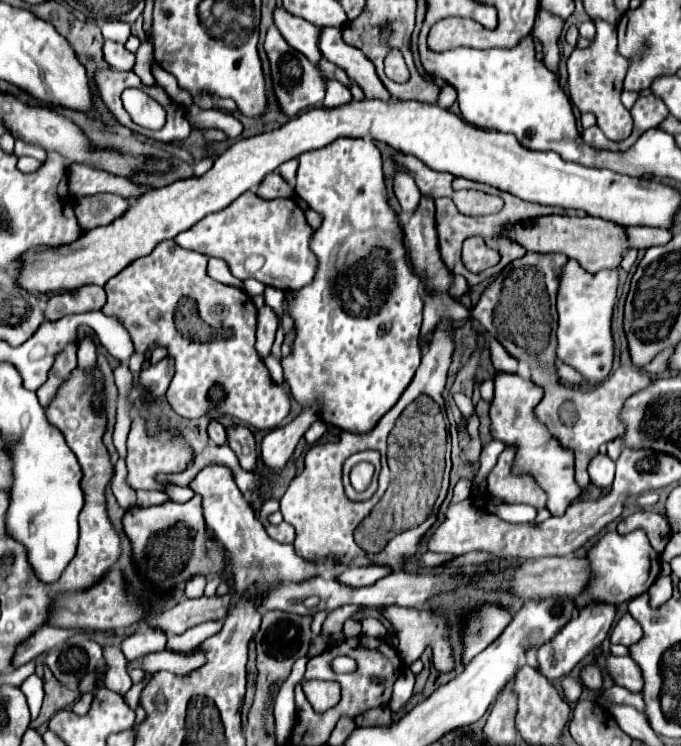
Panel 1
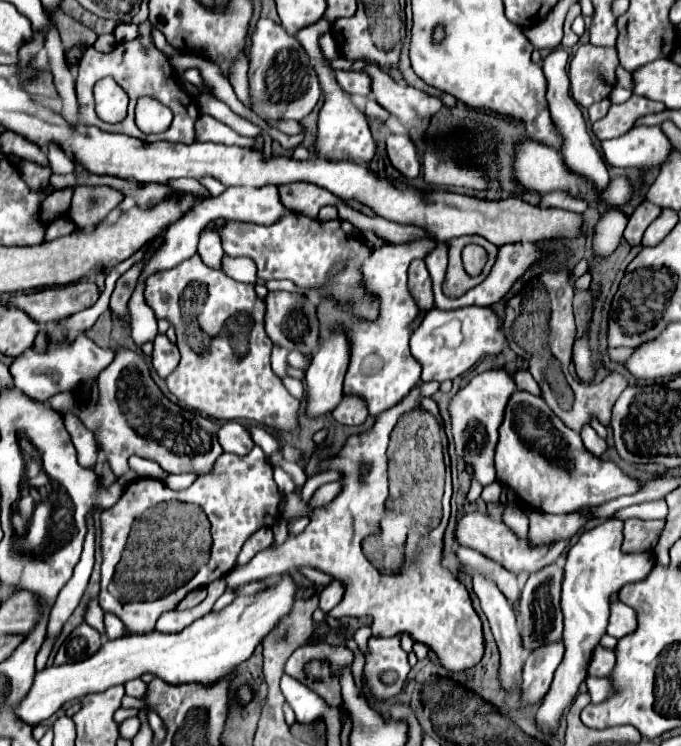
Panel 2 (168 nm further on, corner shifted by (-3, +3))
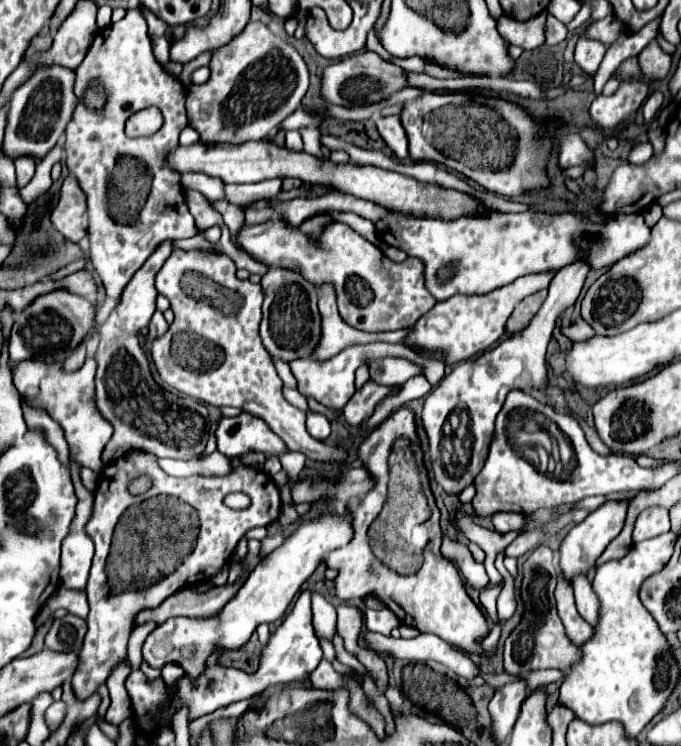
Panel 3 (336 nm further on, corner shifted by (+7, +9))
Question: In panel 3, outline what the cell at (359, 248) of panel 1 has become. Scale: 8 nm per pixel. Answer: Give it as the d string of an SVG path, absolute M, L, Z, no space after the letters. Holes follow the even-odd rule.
M382 358L382 360L374 360L368 362L370 364L370 376L372 380L376 380L378 384L386 384L386 386L402 386L408 378L424 374L424 368L410 362L410 360L402 360L402 358Z

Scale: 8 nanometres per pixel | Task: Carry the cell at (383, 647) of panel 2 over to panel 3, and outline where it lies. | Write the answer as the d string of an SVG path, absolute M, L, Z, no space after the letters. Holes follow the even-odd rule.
M382 608L382 610L366 610L366 626L368 626L370 632L380 632L384 636L390 636L392 628L400 626L400 620L388 608Z

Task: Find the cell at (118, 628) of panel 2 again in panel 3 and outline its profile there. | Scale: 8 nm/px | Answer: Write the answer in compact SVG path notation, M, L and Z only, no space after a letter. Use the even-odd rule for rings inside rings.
M58 588L46 602L46 606L42 608L42 614L36 616L36 626L42 626L50 614L58 608L64 608L68 610L70 614L76 614L80 618L86 618L88 616L88 604L86 604L86 594L84 590L64 590L64 588Z

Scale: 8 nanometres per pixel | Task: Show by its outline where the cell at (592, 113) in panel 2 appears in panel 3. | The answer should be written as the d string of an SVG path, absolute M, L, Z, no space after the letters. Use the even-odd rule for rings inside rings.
M660 18L652 20L650 24L646 24L646 26L644 26L642 30L638 30L636 34L624 34L624 36L620 36L620 38L606 50L604 60L602 60L602 64L600 64L600 68L598 68L596 76L594 76L594 92L596 92L596 96L602 94L602 86L606 84L606 80L616 72L616 68L618 68L624 60L628 60L628 58L632 58L632 56L638 56L638 54L642 52L642 48L654 38L654 36L646 36L646 32L648 32L648 34L656 34L658 24L660 24Z

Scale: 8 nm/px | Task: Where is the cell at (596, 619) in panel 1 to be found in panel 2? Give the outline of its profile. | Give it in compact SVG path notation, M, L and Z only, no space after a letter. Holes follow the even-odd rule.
M550 642L536 650L532 650L526 658L524 672L522 672L522 692L524 702L536 702L546 696L554 672L560 666L564 656L564 642Z

